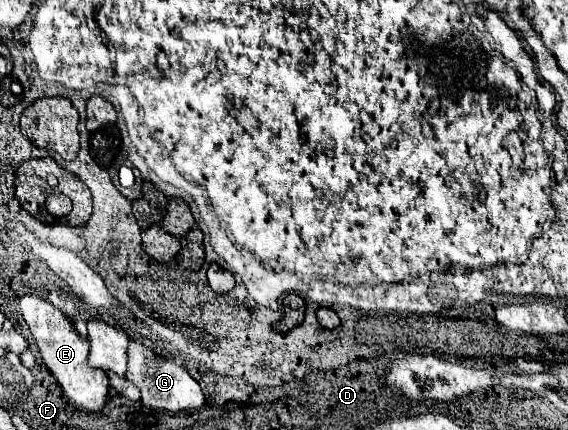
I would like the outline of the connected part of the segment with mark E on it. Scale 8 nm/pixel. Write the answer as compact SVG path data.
M27 294L19 300L21 306L21 314L35 338L35 344L39 346L41 358L47 366L47 370L57 378L59 386L63 388L63 392L81 408L89 410L89 412L97 412L105 406L107 402L107 394L109 394L109 378L103 370L91 368L87 364L87 356L89 356L89 342L85 338L81 338L71 320L55 306L51 306L49 302Z

